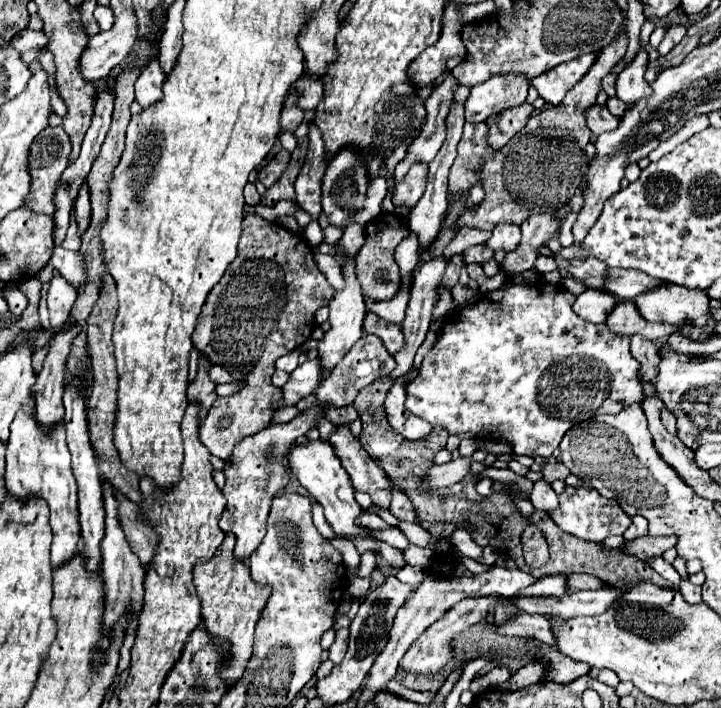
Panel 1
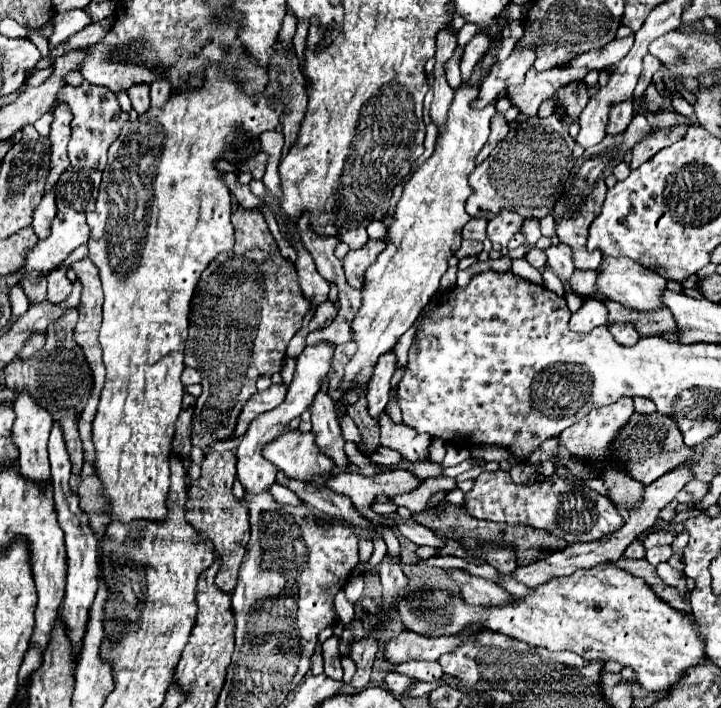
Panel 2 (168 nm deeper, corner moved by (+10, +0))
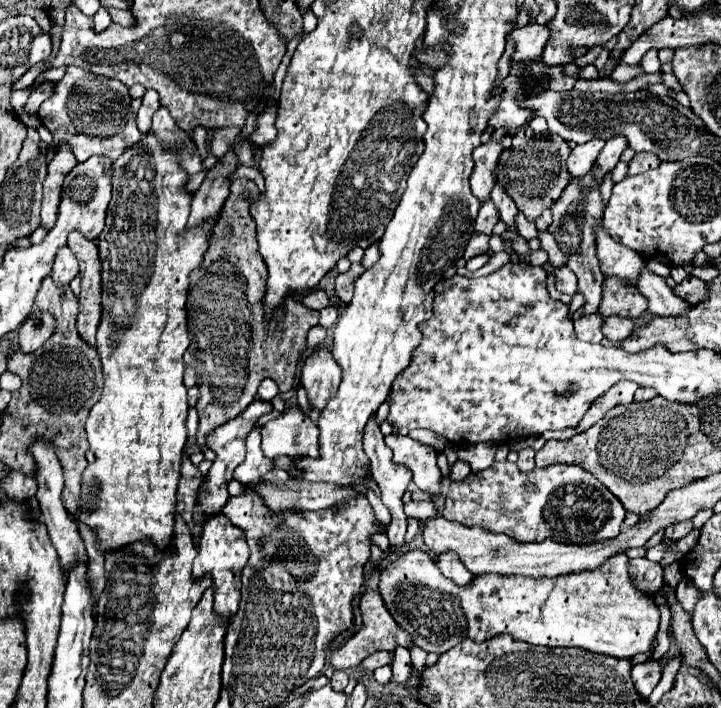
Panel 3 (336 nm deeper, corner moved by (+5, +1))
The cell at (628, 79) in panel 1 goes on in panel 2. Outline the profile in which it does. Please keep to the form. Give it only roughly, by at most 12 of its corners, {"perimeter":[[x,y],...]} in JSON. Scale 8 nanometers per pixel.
{"perimeter":[[634,99],[610,107],[608,133],[628,127],[634,113]]}

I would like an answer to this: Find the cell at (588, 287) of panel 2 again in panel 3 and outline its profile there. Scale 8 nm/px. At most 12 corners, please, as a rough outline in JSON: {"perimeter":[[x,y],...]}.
{"perimeter":[[567,266],[555,268],[555,288],[575,294],[577,278]]}

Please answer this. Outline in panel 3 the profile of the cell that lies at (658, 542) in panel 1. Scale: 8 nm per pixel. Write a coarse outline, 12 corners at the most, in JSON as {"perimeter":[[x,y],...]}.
{"perimeter":[[693,520],[665,528],[667,538],[681,540],[693,530]]}

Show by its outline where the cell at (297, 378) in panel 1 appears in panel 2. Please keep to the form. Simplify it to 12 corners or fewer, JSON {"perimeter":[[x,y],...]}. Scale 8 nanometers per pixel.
{"perimeter":[[286,383],[270,385],[244,405],[232,437],[244,435],[250,421],[278,407]]}

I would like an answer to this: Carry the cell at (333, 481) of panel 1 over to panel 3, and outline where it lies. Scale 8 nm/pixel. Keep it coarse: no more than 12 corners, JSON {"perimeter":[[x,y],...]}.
{"perimeter":[[291,404],[261,428],[267,458],[311,456],[319,428]]}

